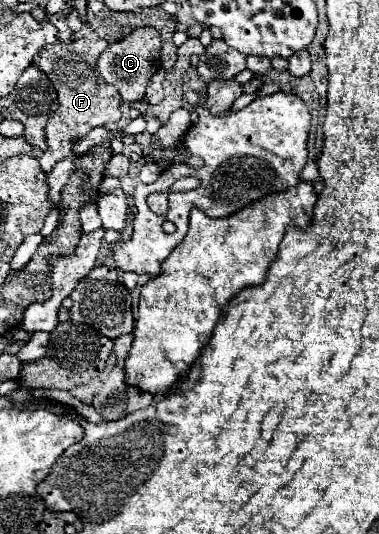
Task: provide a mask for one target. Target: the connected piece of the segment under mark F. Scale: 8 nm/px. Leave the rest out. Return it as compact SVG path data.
M86 23L80 31L72 35L68 43L54 43L46 45L34 59L34 65L40 67L50 81L56 87L60 107L54 113L54 117L46 125L46 153L40 159L40 167L44 173L50 173L52 167L74 153L74 147L78 139L84 139L86 133L98 125L108 125L116 123L120 119L120 93L116 87L108 85L104 79L98 75L96 61L100 53L108 47L104 39L100 39Z

